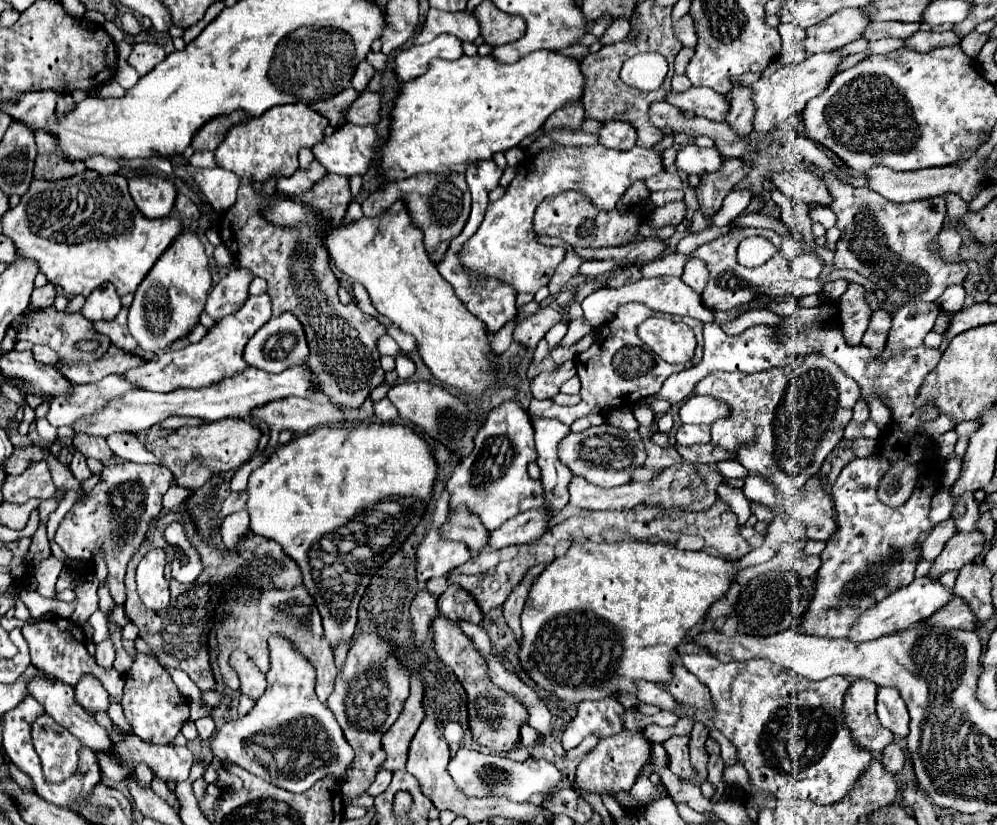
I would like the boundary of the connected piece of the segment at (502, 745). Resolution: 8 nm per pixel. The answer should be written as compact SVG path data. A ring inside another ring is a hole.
M436 617L436 621L432 621L430 625L430 635L434 641L436 655L444 661L444 665L448 665L456 673L458 681L462 683L468 695L468 725L478 745L488 747L492 753L498 755L506 755L508 751L516 749L520 743L520 727L528 721L526 707L514 695L502 691L490 681L488 663L484 661L484 655L472 645L472 641L468 641L468 637L464 637L464 633L460 633L460 627L454 621Z

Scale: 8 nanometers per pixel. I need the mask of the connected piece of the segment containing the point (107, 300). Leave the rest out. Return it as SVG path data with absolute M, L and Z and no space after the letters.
M112 285L96 289L84 303L82 315L88 317L88 321L112 321L120 311L120 297L116 297L116 289Z

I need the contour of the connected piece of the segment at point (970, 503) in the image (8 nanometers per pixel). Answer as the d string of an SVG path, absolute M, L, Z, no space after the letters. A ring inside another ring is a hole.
M972 493L966 495L966 509L968 509L966 515L960 517L960 519L956 519L956 529L960 533L970 533L970 531L976 531L978 529L976 523L980 519L980 509L978 509L978 503L974 501L974 495Z

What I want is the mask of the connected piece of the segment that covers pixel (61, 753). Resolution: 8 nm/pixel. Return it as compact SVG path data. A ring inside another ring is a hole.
M42 715L32 723L32 745L42 761L48 781L60 783L76 773L80 741L52 717Z

